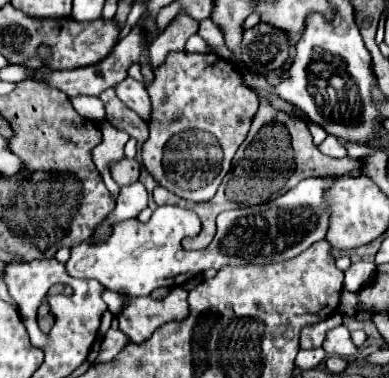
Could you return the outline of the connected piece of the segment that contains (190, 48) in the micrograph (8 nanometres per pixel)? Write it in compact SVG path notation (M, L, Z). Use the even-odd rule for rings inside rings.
M196 34L188 39L185 46L185 51L189 53L207 53L208 46L205 40Z

